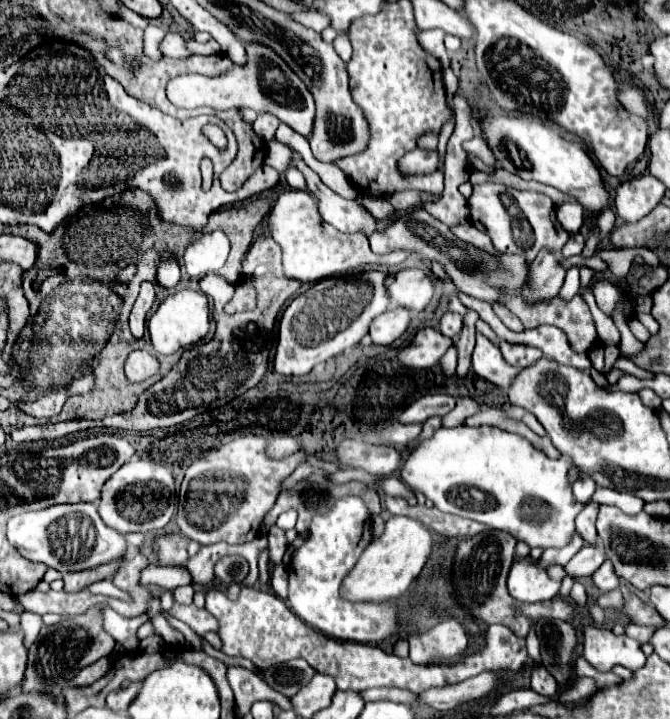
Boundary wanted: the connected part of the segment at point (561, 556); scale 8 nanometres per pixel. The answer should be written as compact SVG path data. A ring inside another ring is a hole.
M575 535L567 547L543 551L543 555L541 555L541 559L539 559L537 563L539 563L543 569L547 569L549 565L565 565L565 563L567 563L567 561L569 561L583 545L585 545L583 539L581 539L579 535Z

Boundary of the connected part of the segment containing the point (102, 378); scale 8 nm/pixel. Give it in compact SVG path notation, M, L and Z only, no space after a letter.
M109 341L109 345L103 349L99 357L91 361L91 369L95 375L95 385L87 395L75 395L69 397L63 405L63 413L59 415L59 421L69 421L69 419L103 419L107 415L115 413L127 413L137 405L137 397L159 381L163 375L156 375L151 379L141 382L141 385L133 385L125 379L123 375L123 357L127 351L117 351L117 341Z

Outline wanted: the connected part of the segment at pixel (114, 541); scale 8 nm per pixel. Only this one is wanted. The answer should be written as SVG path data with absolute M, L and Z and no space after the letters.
M91 503L53 505L45 511L17 515L7 523L9 543L29 561L45 563L61 573L85 571L125 557L125 537L101 523L97 507Z

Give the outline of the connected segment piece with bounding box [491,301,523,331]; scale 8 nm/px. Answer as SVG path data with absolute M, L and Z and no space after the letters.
M493 301L491 303L491 307L493 307L493 311L497 313L497 317L511 329L511 331L523 331L523 325L521 325L521 321L503 305L503 303L499 303L499 301Z

